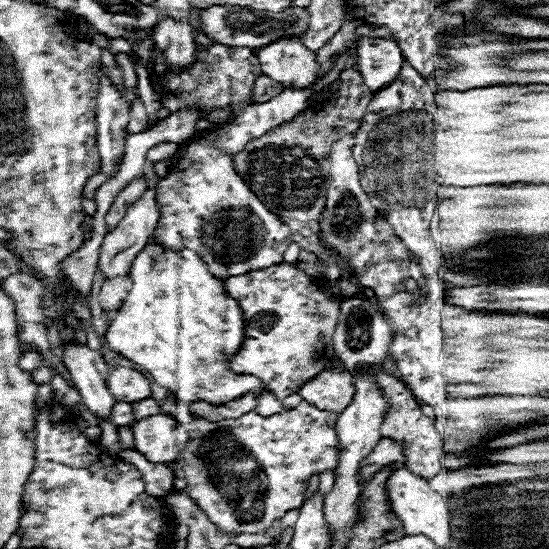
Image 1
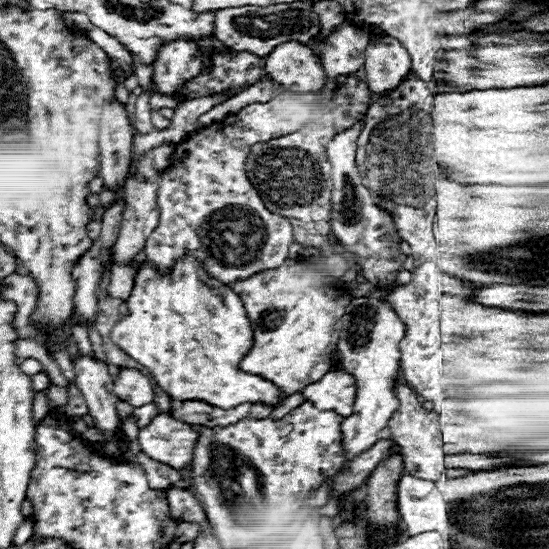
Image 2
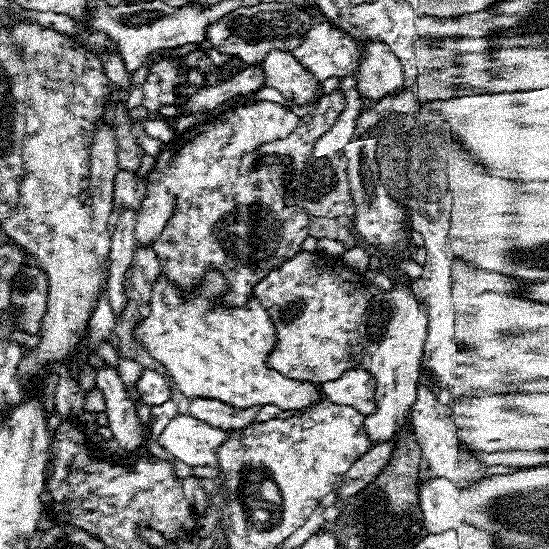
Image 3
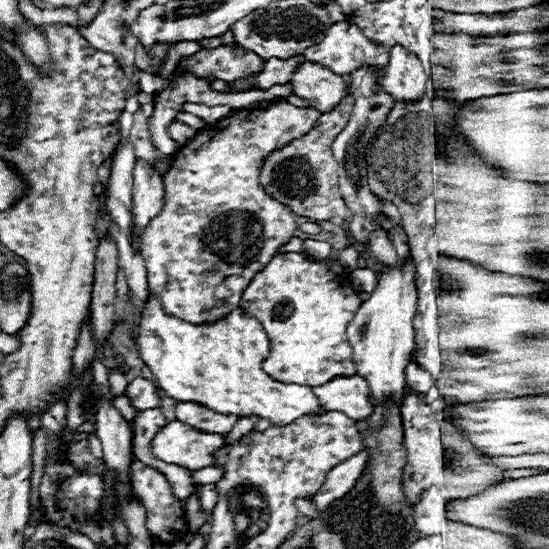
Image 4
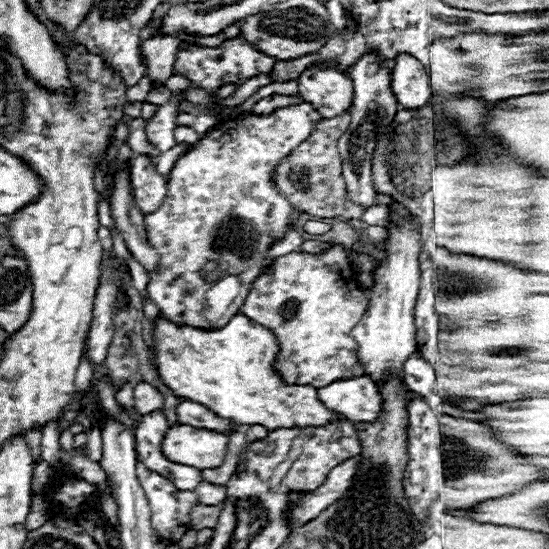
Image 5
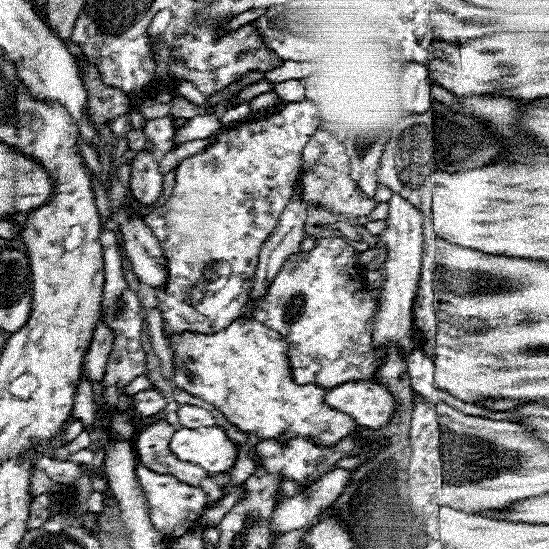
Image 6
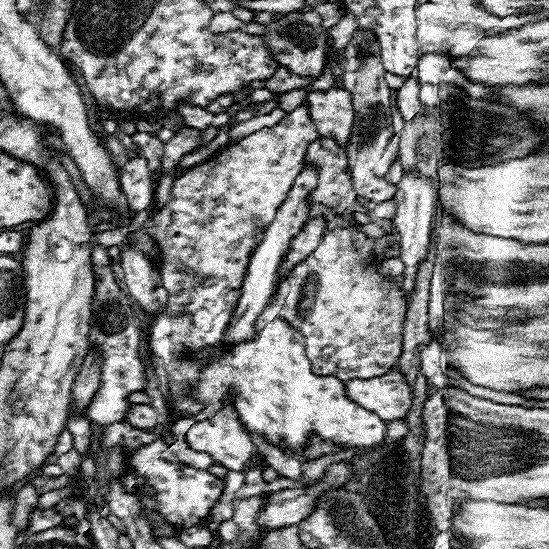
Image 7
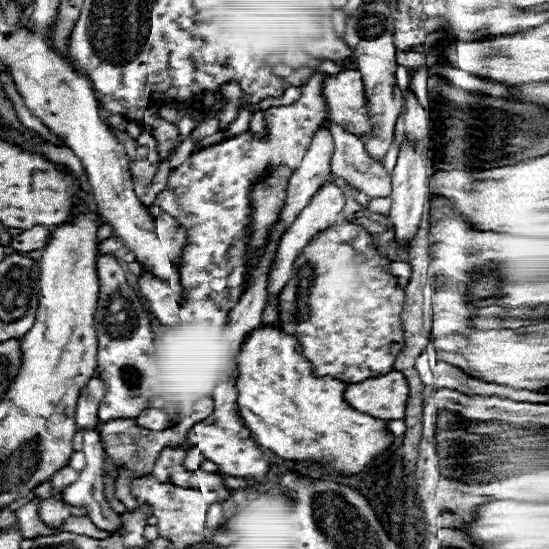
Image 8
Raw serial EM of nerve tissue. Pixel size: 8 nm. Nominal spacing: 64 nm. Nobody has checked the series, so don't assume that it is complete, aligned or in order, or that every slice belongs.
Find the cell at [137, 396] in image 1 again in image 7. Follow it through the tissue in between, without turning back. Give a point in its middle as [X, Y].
[142, 417]

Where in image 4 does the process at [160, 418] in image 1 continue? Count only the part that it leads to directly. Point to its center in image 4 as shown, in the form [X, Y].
[168, 446]

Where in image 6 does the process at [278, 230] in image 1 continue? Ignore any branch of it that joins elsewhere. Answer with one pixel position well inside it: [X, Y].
[226, 202]

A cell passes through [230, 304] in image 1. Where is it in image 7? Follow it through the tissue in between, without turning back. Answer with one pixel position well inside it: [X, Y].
[278, 397]

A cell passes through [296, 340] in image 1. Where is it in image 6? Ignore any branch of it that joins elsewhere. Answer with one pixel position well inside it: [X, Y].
[320, 301]

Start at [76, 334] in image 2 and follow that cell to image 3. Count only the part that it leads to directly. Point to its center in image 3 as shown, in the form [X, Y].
[106, 352]

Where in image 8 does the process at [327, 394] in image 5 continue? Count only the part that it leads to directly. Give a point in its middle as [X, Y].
[385, 397]

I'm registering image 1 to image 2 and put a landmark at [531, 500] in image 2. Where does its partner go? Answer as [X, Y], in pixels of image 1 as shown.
[531, 500]

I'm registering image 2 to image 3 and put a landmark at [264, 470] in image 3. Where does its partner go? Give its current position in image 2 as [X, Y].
[249, 473]

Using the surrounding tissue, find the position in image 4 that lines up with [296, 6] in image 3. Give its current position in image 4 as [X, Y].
[311, 3]

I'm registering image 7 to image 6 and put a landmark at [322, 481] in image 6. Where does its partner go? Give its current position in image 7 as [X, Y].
[331, 471]

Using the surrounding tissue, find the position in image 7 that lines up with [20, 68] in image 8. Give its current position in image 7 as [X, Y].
[10, 67]

